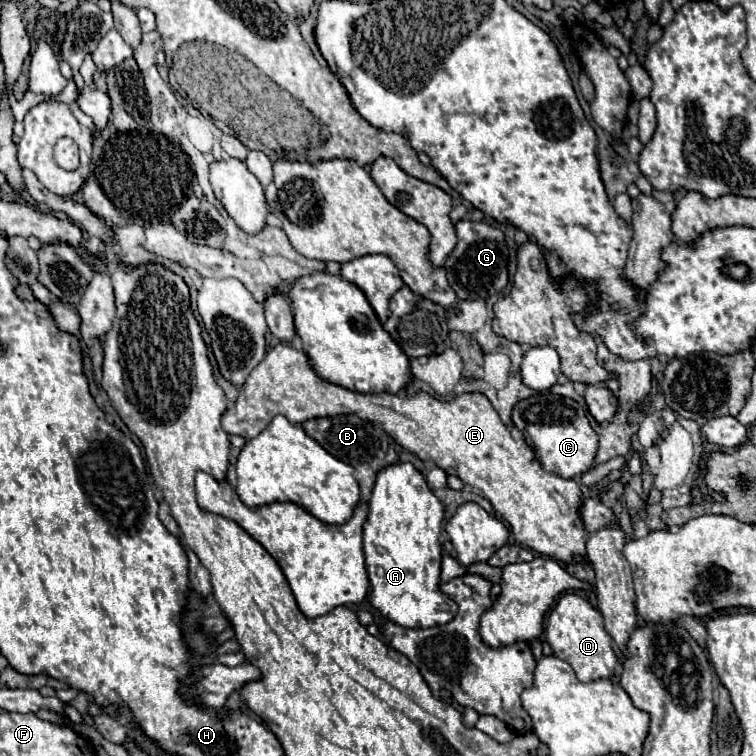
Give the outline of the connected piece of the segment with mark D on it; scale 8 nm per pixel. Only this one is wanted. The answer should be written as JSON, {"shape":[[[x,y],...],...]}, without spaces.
{"shape":[[[563,594],[547,618],[545,632],[545,640],[553,648],[553,654],[571,664],[581,682],[609,678],[615,672],[619,658],[613,652],[613,640],[603,628],[601,612],[593,608],[585,598],[577,594]]]}

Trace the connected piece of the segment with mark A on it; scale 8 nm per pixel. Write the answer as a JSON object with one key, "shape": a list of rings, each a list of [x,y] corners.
{"shape":[[[399,462],[383,468],[377,474],[375,488],[369,500],[369,516],[363,524],[363,552],[365,566],[371,582],[371,606],[379,610],[389,622],[403,628],[431,628],[453,620],[457,614],[457,604],[439,592],[441,574],[441,526],[443,526],[443,504],[427,486],[423,474],[409,462]]]}

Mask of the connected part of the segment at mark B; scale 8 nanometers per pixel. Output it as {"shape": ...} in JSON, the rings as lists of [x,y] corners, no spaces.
{"shape":[[[339,414],[339,416],[325,416],[325,418],[313,418],[301,424],[303,430],[317,440],[329,454],[335,458],[343,460],[345,464],[357,466],[361,462],[371,462],[375,454],[379,452],[379,438],[381,438],[381,428],[373,422],[361,420],[357,414]]]}

